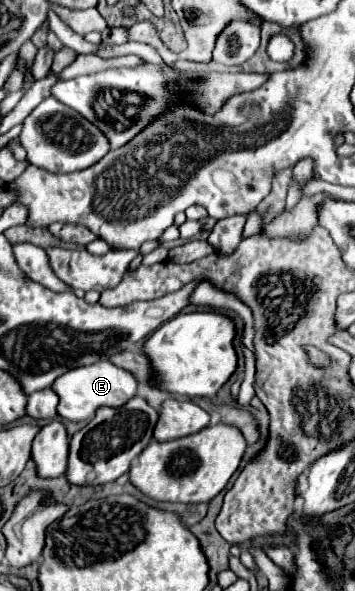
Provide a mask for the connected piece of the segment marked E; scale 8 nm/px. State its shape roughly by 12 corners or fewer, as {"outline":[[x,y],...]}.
{"outline":[[112,361],[60,375],[58,415],[86,421],[120,407],[136,377]]}

